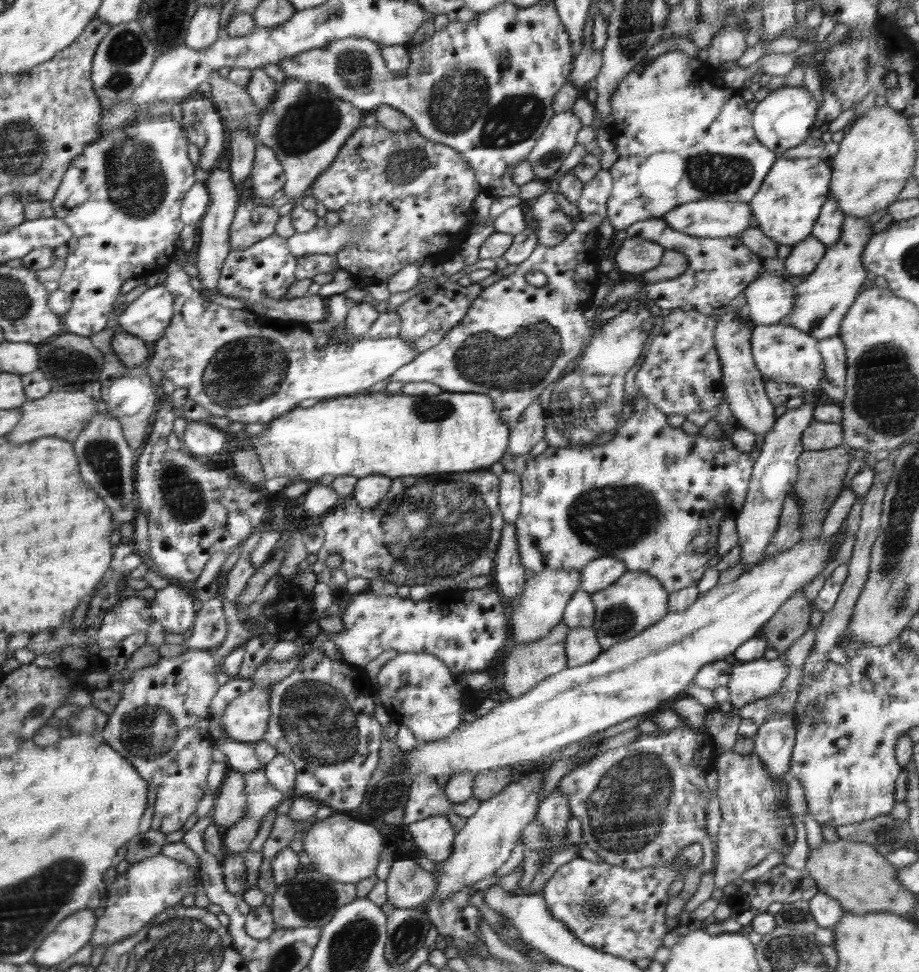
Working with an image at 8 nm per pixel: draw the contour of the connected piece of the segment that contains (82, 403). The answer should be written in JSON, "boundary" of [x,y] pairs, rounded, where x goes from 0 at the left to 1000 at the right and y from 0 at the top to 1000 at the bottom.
{"boundary":[[[107,399],[99,403],[97,401],[82,403],[76,400],[69,400],[66,403],[57,403],[44,412],[32,413],[23,419],[24,433],[9,451],[15,453],[17,457],[37,455],[37,453],[48,451],[48,449],[63,449],[75,454],[84,454],[85,450],[89,448],[89,443],[97,439],[101,429],[106,427],[107,420],[113,417],[104,414],[101,409],[107,403]]]}

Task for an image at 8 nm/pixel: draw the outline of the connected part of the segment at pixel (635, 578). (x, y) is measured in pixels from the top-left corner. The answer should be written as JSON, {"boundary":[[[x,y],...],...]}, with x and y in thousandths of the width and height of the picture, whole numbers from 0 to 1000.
{"boundary":[[[682,586],[666,604],[657,608],[642,610],[647,626],[645,647],[653,657],[653,663],[668,667],[678,658],[689,657],[703,646],[709,645],[728,632],[728,608],[715,596],[701,587]]]}

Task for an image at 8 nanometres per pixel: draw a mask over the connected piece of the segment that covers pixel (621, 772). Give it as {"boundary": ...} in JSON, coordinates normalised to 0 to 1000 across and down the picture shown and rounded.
{"boundary":[[[751,748],[718,751],[717,753],[699,754],[688,764],[653,774],[638,786],[628,788],[616,796],[606,808],[609,815],[619,821],[622,837],[632,847],[633,869],[638,869],[654,882],[661,889],[681,894],[696,895],[709,892],[729,892],[738,879],[751,868],[762,867],[766,873],[763,889],[752,893],[741,891],[737,897],[744,907],[744,915],[737,922],[729,923],[727,944],[737,942],[758,918],[763,902],[770,899],[777,885],[775,862],[768,856],[768,830],[773,824],[773,813],[768,805],[770,784],[775,782],[777,767],[775,759],[766,753],[760,755]]]}

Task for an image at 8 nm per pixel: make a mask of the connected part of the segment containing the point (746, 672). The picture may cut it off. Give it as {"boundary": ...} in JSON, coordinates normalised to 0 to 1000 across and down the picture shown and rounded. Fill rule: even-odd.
{"boundary":[[[847,675],[842,679],[819,679],[805,682],[792,699],[793,721],[797,727],[807,728],[842,712],[847,712],[859,695],[859,685]]]}

